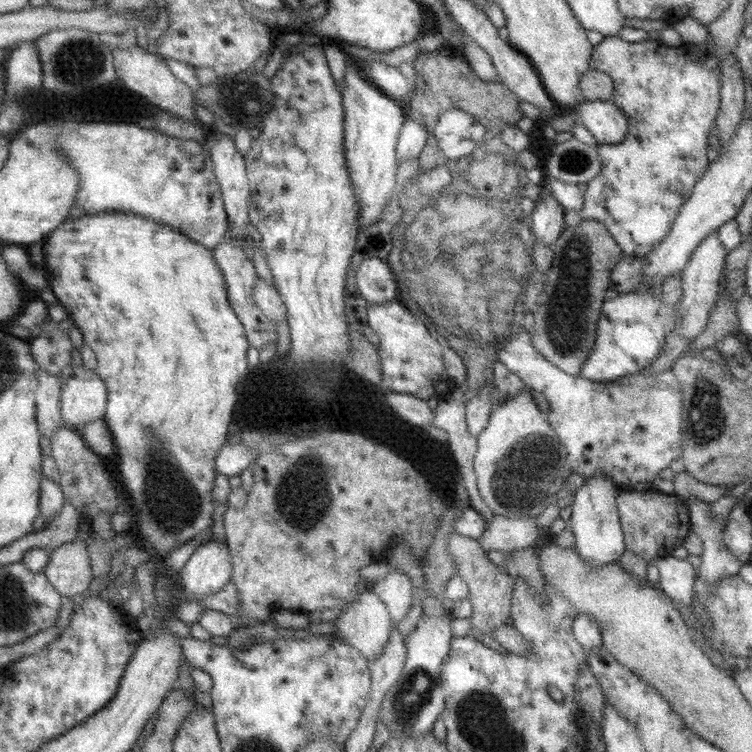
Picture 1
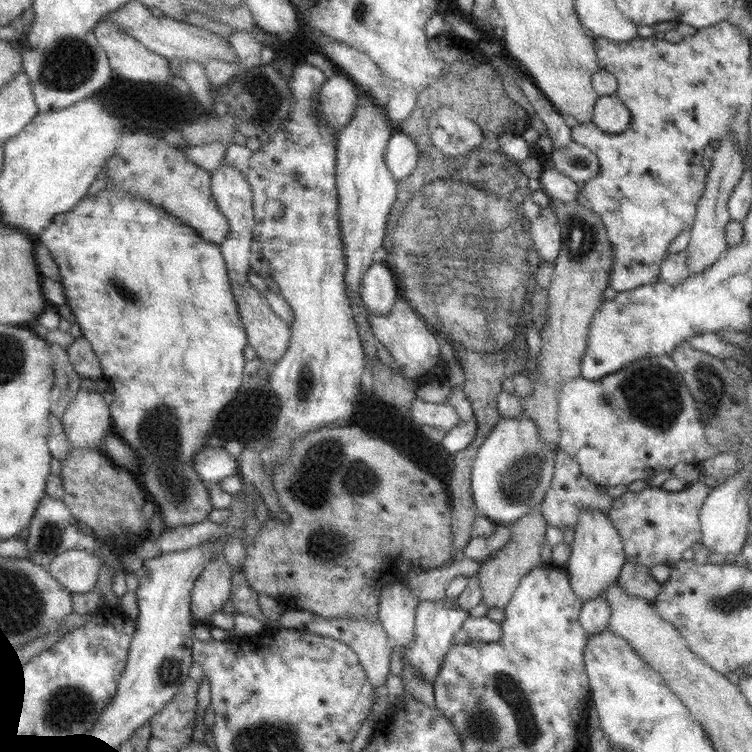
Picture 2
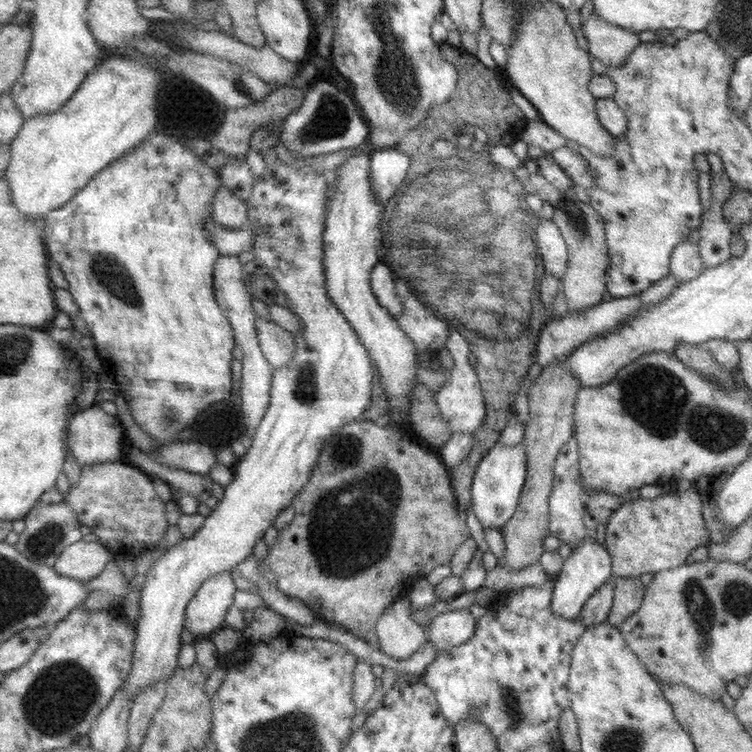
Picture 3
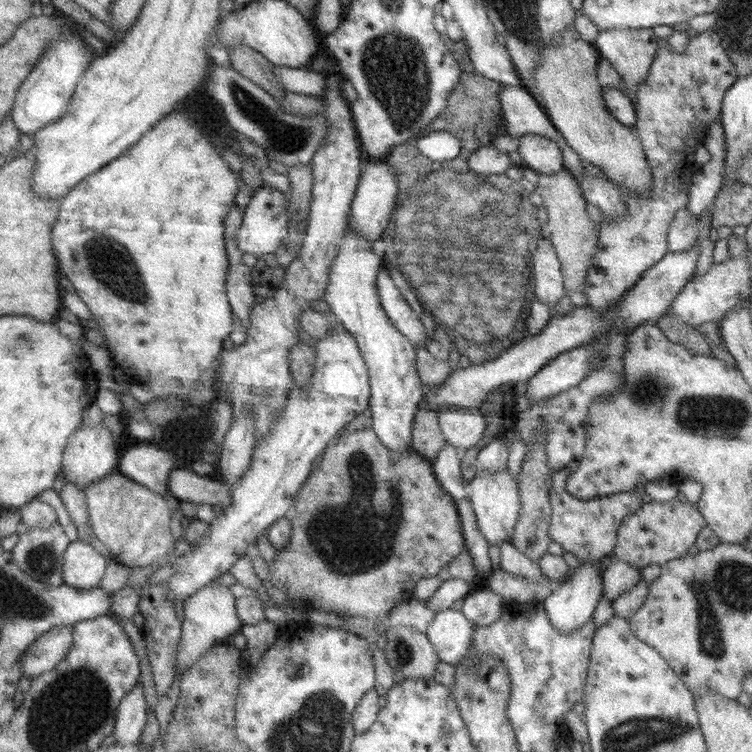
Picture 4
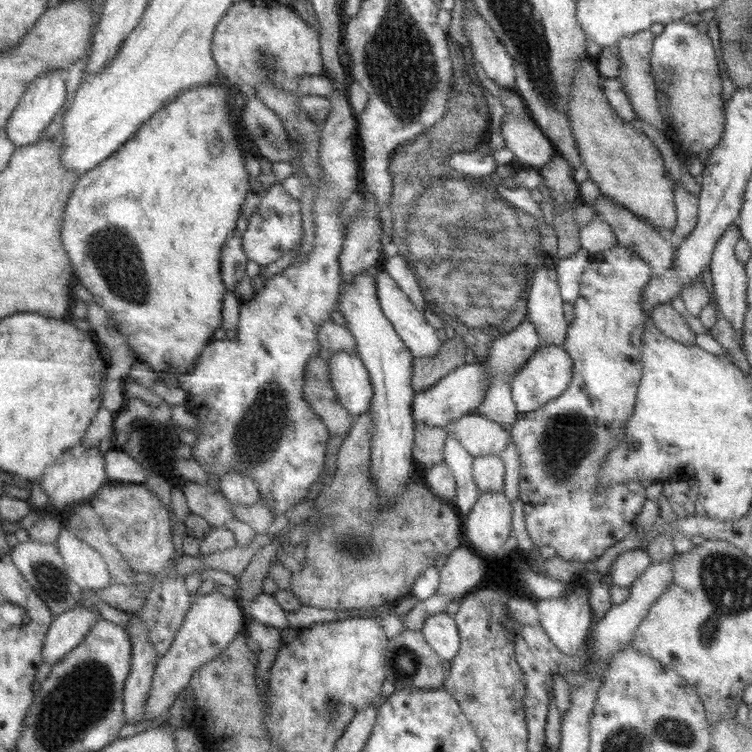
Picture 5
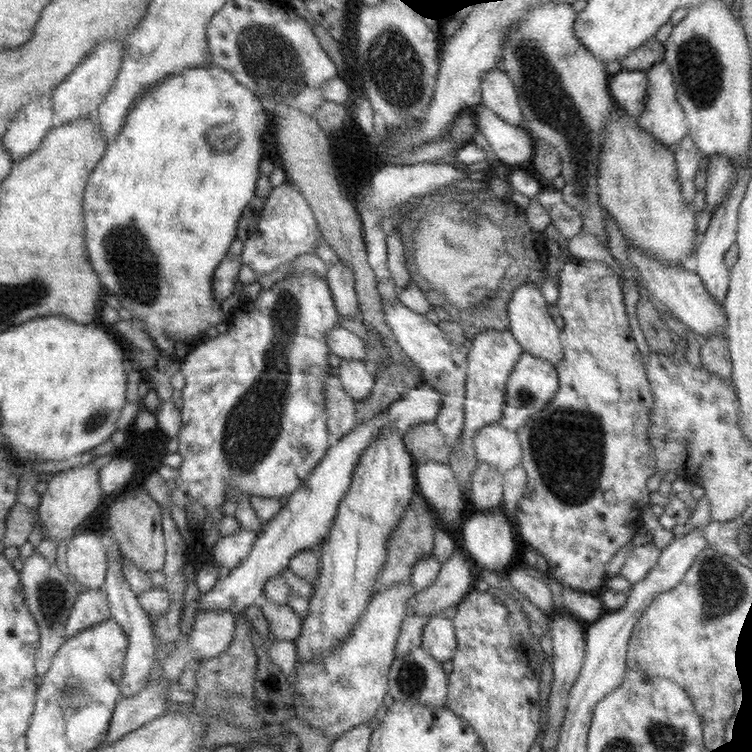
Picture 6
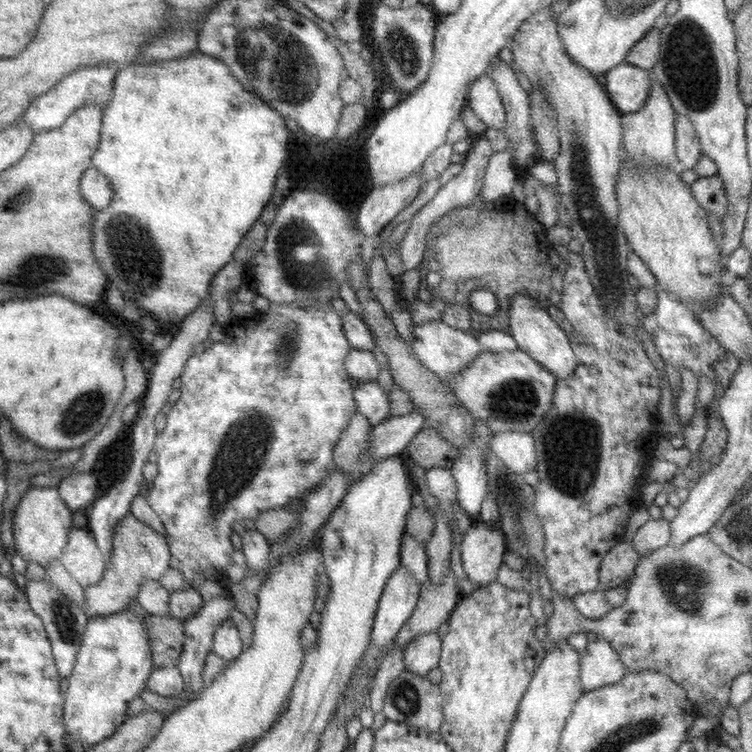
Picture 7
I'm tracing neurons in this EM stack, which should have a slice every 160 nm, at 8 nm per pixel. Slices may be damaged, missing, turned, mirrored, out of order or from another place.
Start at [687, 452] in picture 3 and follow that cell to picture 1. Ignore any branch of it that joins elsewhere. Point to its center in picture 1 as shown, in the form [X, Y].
[631, 428]

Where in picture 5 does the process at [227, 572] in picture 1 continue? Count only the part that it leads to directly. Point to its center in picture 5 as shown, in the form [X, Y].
[214, 621]

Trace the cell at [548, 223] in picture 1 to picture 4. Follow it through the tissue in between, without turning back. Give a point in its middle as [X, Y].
[549, 285]

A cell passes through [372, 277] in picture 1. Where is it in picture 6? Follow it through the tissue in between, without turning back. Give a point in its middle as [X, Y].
[426, 344]

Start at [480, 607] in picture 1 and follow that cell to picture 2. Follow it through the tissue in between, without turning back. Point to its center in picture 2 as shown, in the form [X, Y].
[499, 577]

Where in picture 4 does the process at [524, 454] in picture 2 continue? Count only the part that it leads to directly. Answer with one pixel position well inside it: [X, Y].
[494, 496]

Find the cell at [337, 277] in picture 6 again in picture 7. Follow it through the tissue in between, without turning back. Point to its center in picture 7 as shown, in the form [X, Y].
[358, 332]

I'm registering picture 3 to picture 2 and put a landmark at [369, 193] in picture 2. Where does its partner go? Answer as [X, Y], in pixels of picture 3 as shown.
[368, 192]

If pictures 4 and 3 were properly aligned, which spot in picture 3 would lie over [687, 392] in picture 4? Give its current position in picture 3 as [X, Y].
[690, 398]

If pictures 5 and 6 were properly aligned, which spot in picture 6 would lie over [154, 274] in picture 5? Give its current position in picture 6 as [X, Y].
[161, 278]

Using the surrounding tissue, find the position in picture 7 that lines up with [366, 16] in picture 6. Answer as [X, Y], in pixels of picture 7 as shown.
[370, 5]

